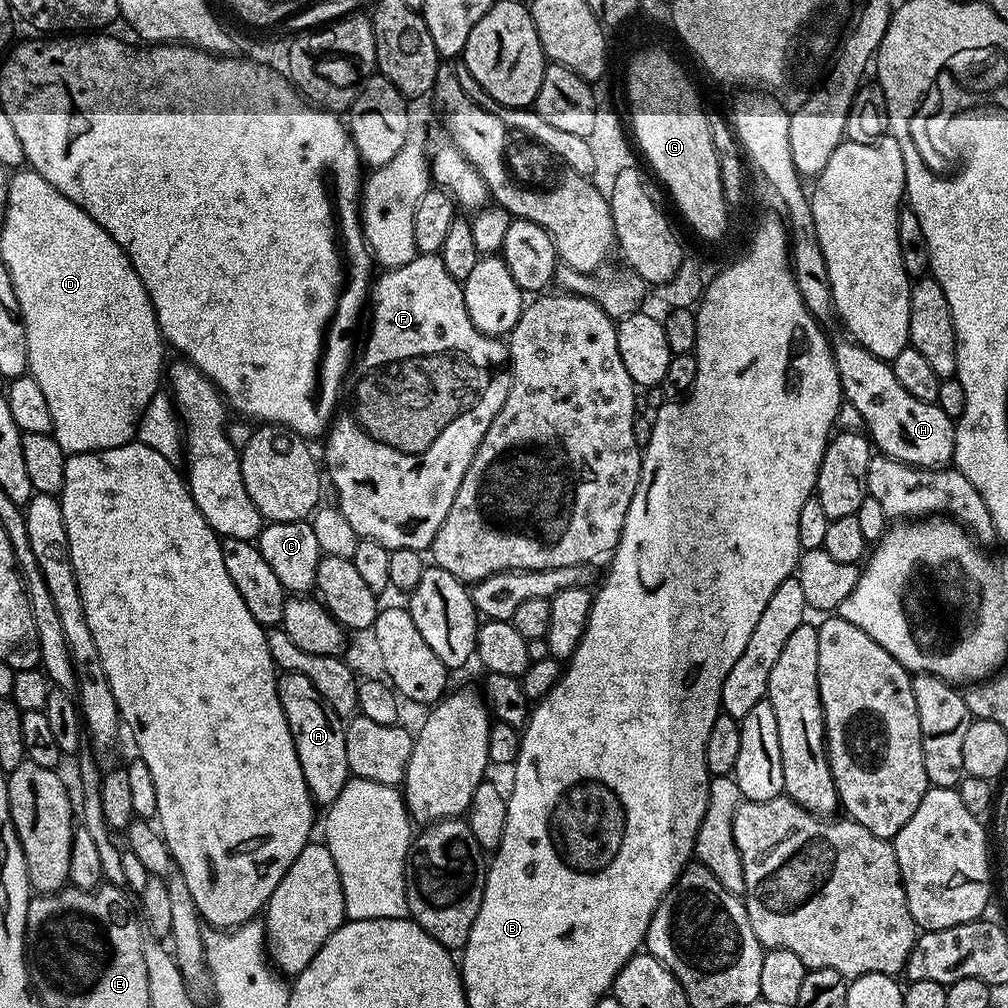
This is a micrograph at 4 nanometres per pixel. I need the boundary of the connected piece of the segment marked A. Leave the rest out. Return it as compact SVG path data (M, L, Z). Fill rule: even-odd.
M280 672L276 680L276 698L290 726L294 750L298 754L308 792L317 805L332 804L350 777L346 762L345 721L329 706L326 698L318 694L314 682L310 682L306 674Z

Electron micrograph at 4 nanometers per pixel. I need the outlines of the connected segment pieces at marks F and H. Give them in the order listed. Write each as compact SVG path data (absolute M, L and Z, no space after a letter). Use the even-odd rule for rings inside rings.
M418 254L406 266L384 270L375 277L370 288L370 312L372 308L372 325L368 328L368 341L364 344L364 357L351 365L350 371L342 385L342 395L334 413L334 419L326 433L328 445L322 452L322 460L326 465L326 476L332 479L336 487L336 500L340 512L346 514L346 522L354 526L357 537L373 540L389 550L414 550L423 553L431 549L434 538L446 518L450 514L450 506L454 502L454 494L458 494L458 486L462 486L462 478L466 478L466 470L482 442L486 438L486 430L490 430L490 422L502 410L502 402L506 402L506 394L510 390L512 373L508 363L508 346L503 339L487 336L474 326L472 312L464 301L461 281L455 280L442 266L439 255Z
M840 334L831 345L843 399L847 403L849 400L853 410L864 419L863 427L871 443L883 455L919 468L942 468L953 463L956 425L946 410L906 394L902 382L894 378L891 363L870 354L870 350L847 335Z

